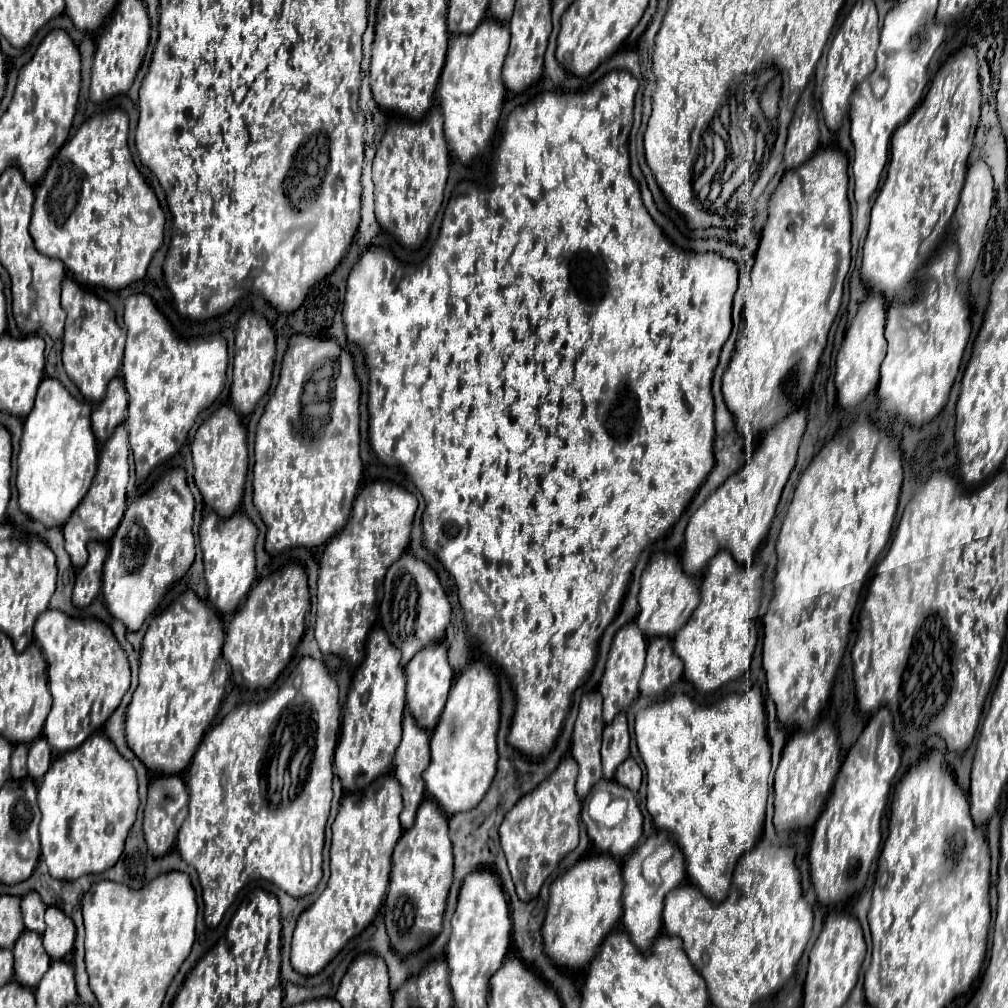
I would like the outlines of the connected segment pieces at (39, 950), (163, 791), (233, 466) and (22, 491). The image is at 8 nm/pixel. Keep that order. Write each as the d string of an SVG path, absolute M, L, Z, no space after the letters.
M21 932L13 946L15 954L15 980L25 986L37 986L41 976L47 972L51 958L43 948L41 936L37 932Z
M179 774L157 776L151 780L149 794L147 794L147 806L143 812L143 834L145 834L147 848L153 856L163 856L173 848L177 830L187 816L187 804L189 804L189 792Z
M223 404L209 418L205 418L191 442L191 454L195 466L195 482L205 504L219 516L227 518L241 506L247 474L247 430L237 410L233 410L229 404Z
M43 378L37 400L23 424L21 450L17 458L19 506L31 518L49 526L63 526L69 512L85 496L97 468L97 440L91 430L89 402L75 400L57 378Z

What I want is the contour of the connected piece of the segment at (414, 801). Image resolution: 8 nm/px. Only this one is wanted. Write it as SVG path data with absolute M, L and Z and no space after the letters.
M411 714L403 718L403 740L395 750L395 778L403 786L401 826L409 828L413 816L425 798L423 772L429 766L429 732L417 724Z

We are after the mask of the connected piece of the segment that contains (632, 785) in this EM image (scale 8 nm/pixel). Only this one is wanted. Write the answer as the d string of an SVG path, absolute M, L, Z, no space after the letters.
M631 756L617 766L615 780L617 780L619 784L625 784L625 786L627 786L629 790L633 790L633 792L639 790L639 786L641 786L641 768L637 766L637 762L635 762Z

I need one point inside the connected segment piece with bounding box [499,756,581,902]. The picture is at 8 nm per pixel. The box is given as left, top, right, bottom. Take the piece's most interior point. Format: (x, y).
(543, 826)

